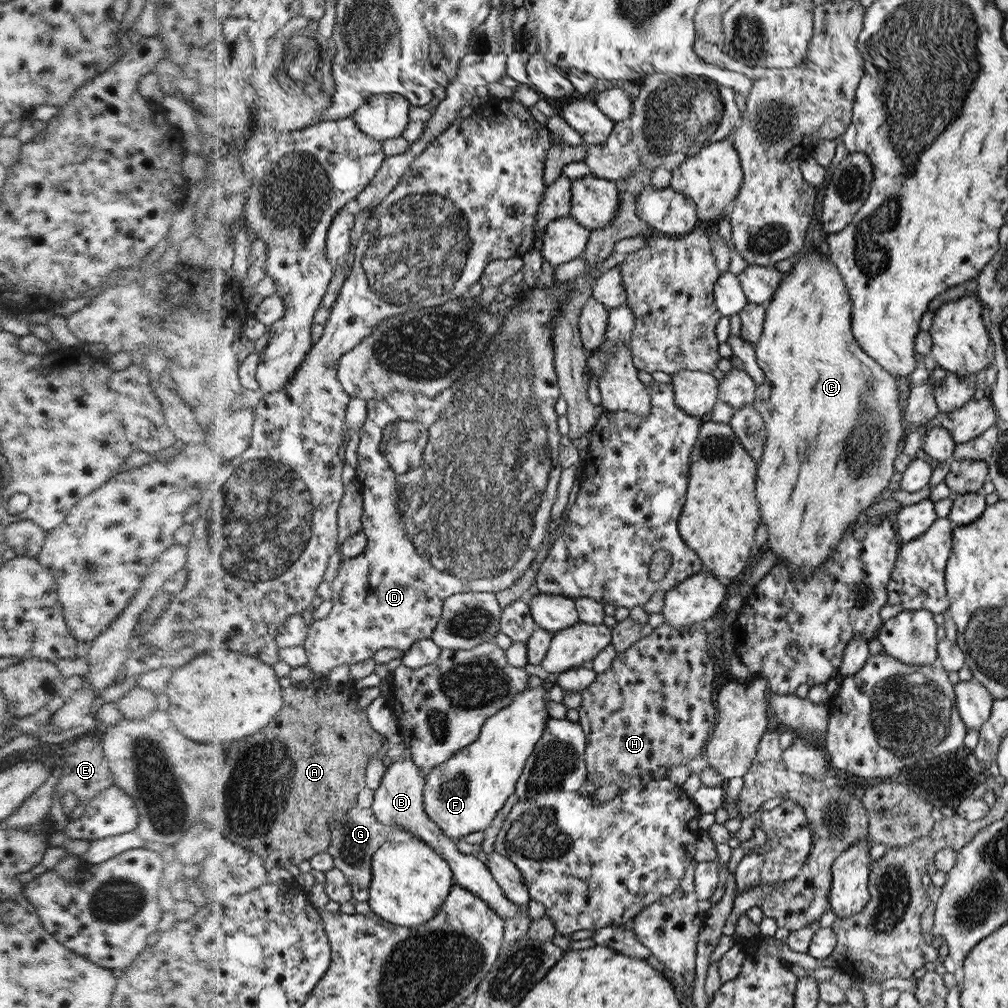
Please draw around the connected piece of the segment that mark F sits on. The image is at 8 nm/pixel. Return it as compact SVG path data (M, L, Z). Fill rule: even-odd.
M549 680L539 688L527 689L515 697L511 704L488 718L476 742L427 773L426 811L446 834L459 841L493 824L508 796L515 793L524 763L534 752L534 746L550 720L546 702L550 700L550 688L554 685L553 680Z

